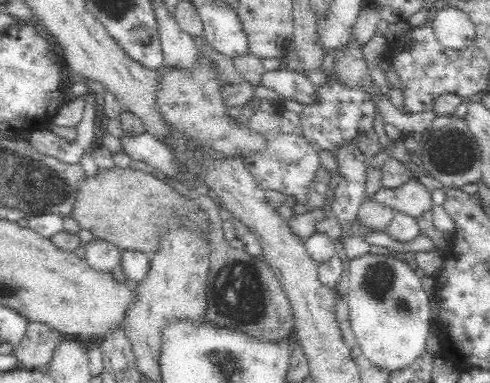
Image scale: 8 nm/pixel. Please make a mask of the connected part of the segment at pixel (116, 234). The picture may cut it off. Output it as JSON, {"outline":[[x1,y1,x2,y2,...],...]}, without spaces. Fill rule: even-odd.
{"outline":[[114,167,100,170,81,184,72,216,80,228,88,228,93,238,114,244,121,250,160,252,164,236,174,231,191,232,210,244,212,219,196,200,178,192,172,184,152,172,136,168]]}

